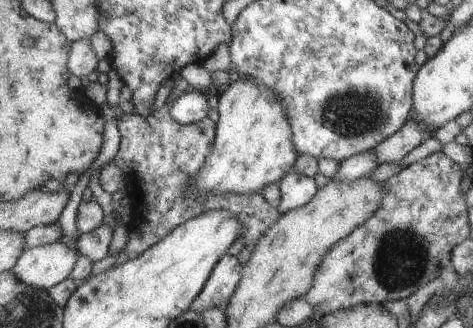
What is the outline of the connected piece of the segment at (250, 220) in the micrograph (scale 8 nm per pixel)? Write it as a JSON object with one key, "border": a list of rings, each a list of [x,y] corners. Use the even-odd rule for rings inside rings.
{"border":[[[166,103],[148,116],[134,111],[119,114],[116,125],[121,133],[121,142],[113,160],[127,174],[127,195],[132,199],[135,210],[129,223],[128,241],[116,257],[113,267],[137,259],[182,223],[214,209],[235,212],[243,222],[240,237],[244,239],[245,245],[237,257],[243,266],[248,264],[265,232],[282,216],[278,208],[273,207],[261,191],[250,194],[211,192],[204,198],[200,198],[199,194],[195,197],[183,194],[183,185],[190,176],[200,173],[212,152],[218,122],[206,117],[183,125],[172,116],[169,103]]]}

